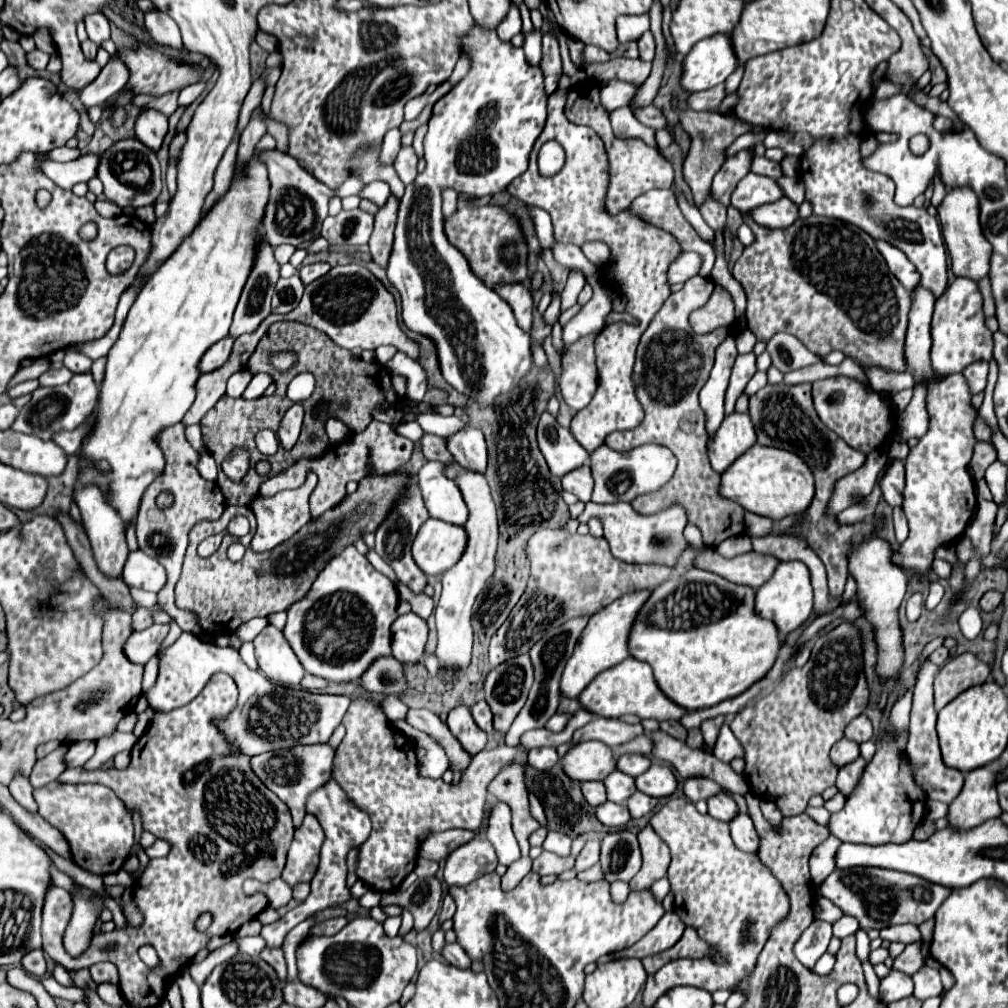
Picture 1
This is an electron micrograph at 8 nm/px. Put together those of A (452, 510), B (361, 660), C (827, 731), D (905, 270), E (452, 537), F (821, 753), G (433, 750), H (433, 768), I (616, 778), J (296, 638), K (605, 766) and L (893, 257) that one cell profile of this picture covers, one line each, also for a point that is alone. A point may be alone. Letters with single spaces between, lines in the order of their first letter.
A
B J
C F
D L
E
G H
I
K

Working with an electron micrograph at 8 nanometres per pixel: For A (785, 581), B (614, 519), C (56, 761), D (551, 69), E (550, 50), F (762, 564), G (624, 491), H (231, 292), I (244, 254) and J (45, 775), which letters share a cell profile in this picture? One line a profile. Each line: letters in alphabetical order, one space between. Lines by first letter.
A
B
C J
D E
F
G
H I

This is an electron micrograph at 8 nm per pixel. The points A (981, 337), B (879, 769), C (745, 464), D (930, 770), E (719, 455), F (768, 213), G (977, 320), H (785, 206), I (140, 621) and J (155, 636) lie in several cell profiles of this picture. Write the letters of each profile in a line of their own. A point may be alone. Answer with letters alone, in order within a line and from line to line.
A G
B
C
D
E
F H
I
J

